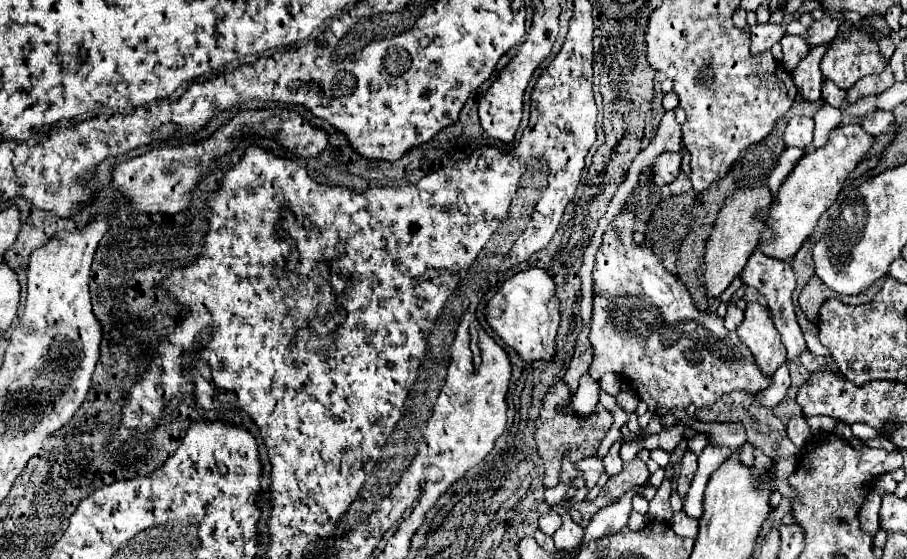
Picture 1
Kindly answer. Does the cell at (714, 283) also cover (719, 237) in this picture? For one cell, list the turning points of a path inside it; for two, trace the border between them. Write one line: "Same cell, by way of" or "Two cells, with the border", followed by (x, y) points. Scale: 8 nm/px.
Same cell, by way of (714, 260)

